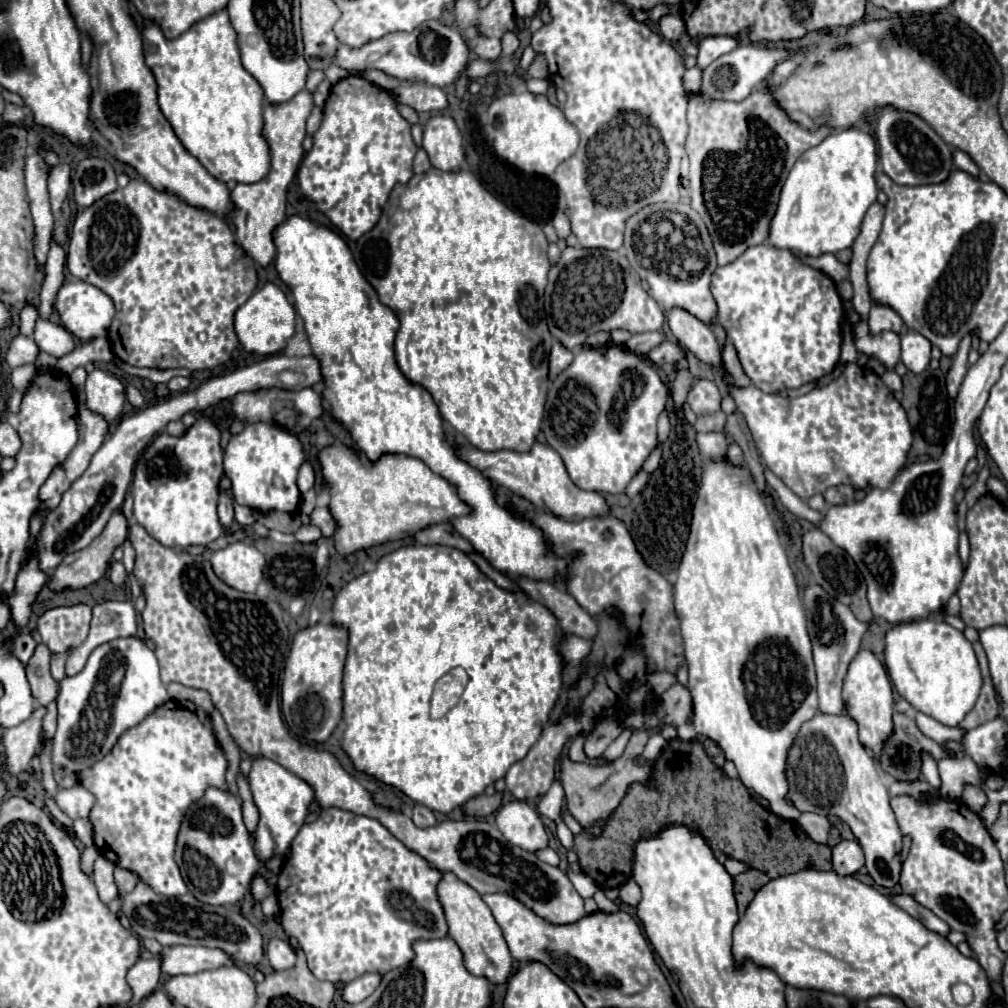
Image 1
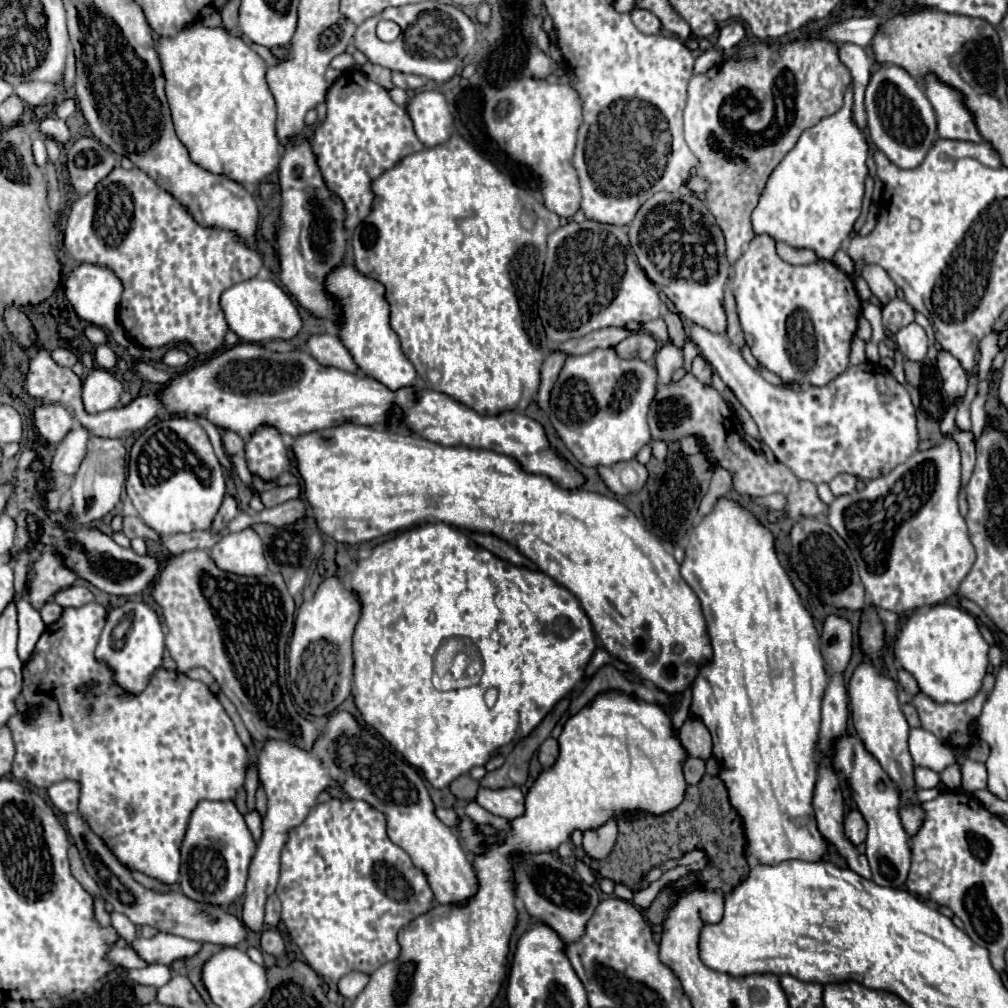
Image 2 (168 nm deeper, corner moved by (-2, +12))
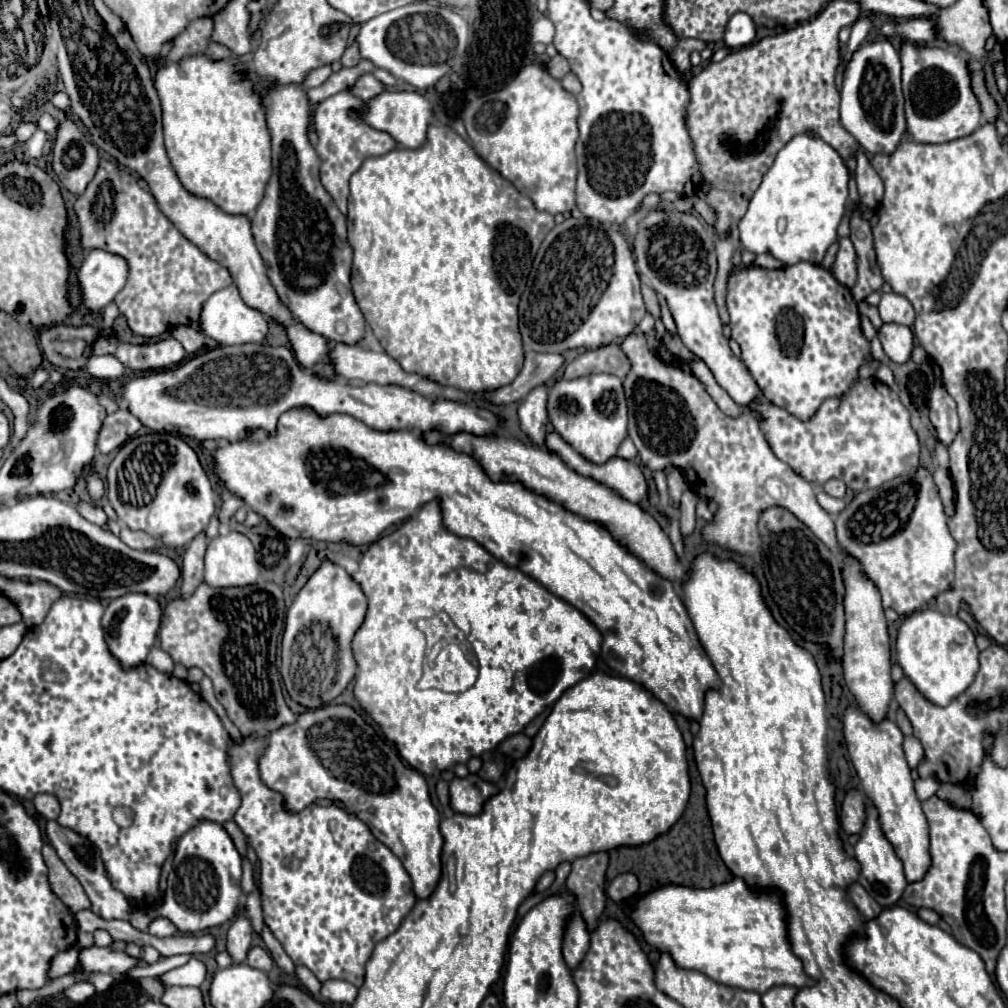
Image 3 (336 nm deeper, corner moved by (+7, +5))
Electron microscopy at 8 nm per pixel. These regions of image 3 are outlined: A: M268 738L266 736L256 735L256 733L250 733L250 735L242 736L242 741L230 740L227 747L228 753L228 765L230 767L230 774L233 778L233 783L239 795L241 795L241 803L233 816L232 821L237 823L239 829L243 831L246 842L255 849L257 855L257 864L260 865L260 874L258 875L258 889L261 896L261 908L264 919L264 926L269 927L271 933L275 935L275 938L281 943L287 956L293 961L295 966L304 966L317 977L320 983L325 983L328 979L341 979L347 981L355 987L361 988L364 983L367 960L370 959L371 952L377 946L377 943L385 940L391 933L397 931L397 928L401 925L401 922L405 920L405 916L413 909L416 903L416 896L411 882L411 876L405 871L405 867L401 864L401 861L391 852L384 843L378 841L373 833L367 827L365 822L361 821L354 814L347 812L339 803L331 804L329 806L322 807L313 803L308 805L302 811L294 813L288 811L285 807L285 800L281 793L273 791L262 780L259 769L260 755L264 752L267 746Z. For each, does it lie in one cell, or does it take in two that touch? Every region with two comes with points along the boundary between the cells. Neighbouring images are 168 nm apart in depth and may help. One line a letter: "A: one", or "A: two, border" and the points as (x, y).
A: one

